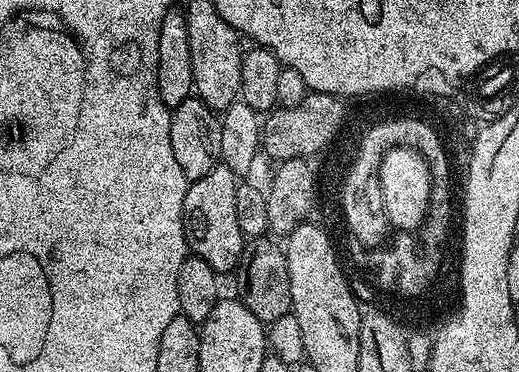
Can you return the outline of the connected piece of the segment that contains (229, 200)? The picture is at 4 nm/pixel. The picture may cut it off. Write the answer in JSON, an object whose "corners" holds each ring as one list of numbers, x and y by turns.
{"corners":[[219,165,204,177,192,180,183,198,182,223,188,250,196,258,207,261,207,265,211,265,211,269,218,273,238,270,241,250,247,242,239,229,239,217,235,214,235,189,238,182,239,177,231,168]]}

